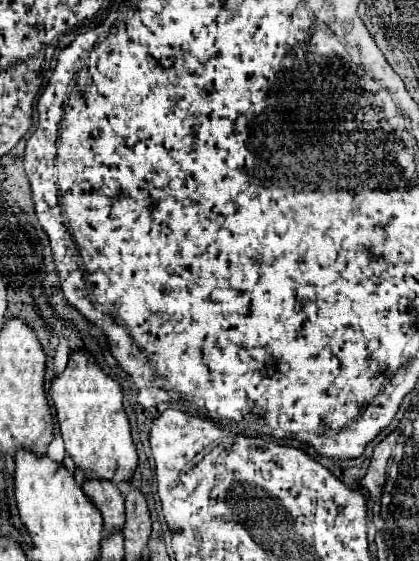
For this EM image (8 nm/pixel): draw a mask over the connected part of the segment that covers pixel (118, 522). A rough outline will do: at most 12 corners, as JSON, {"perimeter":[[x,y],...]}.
{"perimeter":[[86,478],[82,490],[104,518],[104,532],[124,526],[124,496],[104,478]]}

